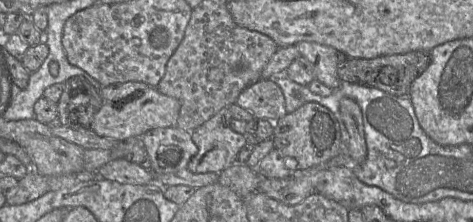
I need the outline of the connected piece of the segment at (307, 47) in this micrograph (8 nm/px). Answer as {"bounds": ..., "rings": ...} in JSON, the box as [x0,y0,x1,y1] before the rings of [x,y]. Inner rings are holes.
{"bounds":[296,42,341,90],"rings":[[[300,42],[296,45],[300,56],[313,64],[316,79],[332,90],[338,89],[341,80],[337,74],[337,50],[315,42]]]}

